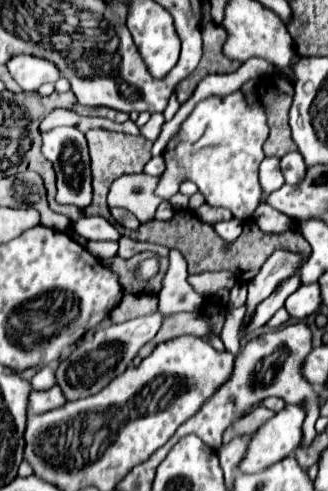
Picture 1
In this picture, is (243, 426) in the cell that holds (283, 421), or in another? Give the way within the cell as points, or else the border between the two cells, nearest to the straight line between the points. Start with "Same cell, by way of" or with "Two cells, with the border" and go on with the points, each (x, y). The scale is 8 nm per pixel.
Two cells, with the border (253, 435), (255, 435), (255, 433), (266, 422), (268, 422), (268, 420), (271, 420), (276, 415), (276, 413)

